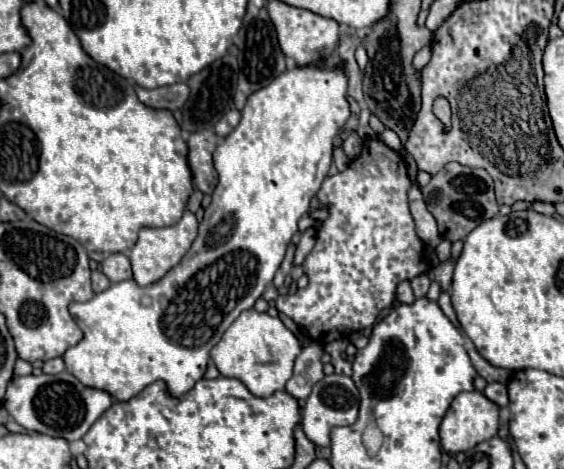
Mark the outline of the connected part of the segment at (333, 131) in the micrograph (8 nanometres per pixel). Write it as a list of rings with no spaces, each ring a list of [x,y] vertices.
[[[338,59],[334,65],[304,65],[304,67],[294,65],[292,69],[286,69],[284,73],[280,73],[270,85],[254,91],[248,97],[248,103],[242,109],[242,119],[240,119],[238,127],[228,137],[224,137],[220,141],[220,145],[216,147],[216,151],[214,151],[214,167],[218,171],[218,187],[212,193],[212,203],[210,203],[210,207],[204,213],[204,221],[200,223],[198,237],[194,239],[190,251],[182,257],[182,261],[172,271],[168,271],[164,279],[160,279],[158,283],[152,283],[148,287],[138,287],[134,281],[120,281],[120,283],[112,283],[106,291],[96,293],[86,303],[70,303],[70,315],[74,317],[78,327],[84,331],[84,339],[64,353],[64,361],[66,361],[66,371],[68,373],[72,373],[86,387],[110,393],[114,401],[130,401],[130,397],[138,395],[146,385],[152,385],[154,381],[164,381],[168,395],[170,397],[180,397],[186,391],[190,391],[204,377],[206,365],[208,365],[208,357],[210,357],[208,355],[210,349],[220,341],[220,337],[234,323],[234,319],[244,309],[250,309],[254,305],[254,301],[262,295],[266,283],[272,281],[274,273],[278,271],[278,267],[280,267],[280,263],[284,259],[284,253],[286,253],[286,247],[288,247],[290,239],[298,231],[298,219],[304,213],[310,211],[310,201],[318,193],[324,177],[328,175],[328,169],[330,169],[330,163],[332,163],[334,137],[338,135],[340,127],[344,127],[344,123],[350,119],[350,103],[346,99],[346,91],[348,91],[346,63],[342,59]]]

